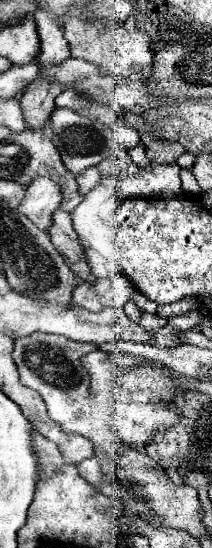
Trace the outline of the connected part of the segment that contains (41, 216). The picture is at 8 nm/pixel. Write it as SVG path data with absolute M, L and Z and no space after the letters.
M34 180L24 194L24 200L20 202L20 212L28 216L40 230L48 232L52 226L52 214L60 206L60 188L52 184L52 180Z

